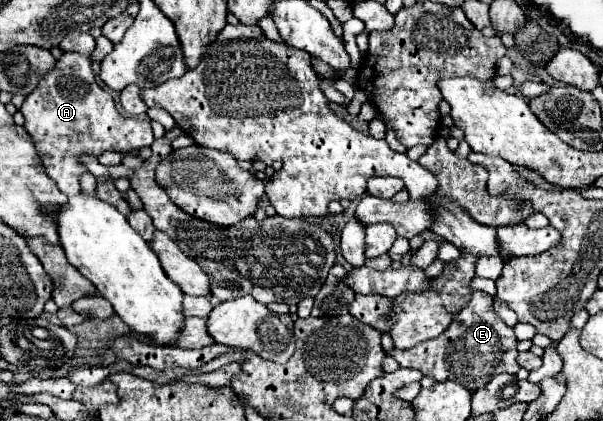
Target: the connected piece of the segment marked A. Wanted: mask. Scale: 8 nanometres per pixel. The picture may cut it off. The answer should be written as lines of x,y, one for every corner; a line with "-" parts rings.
74,52
62,54
56,68
42,78
32,94
26,96
20,112
26,118
24,128
34,138
34,146
48,176
66,196
74,196
82,190
80,176
88,172
80,162
82,156
100,156
108,150
126,152
152,146
154,142
150,122
122,116
116,110
112,96
96,84
90,58

